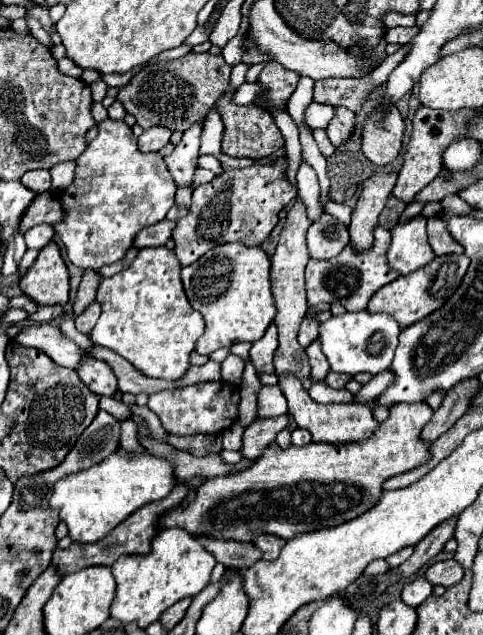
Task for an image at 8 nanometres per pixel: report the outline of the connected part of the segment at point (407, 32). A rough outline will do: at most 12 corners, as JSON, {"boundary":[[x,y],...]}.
{"boundary":[[415,27],[387,29],[385,41],[407,45],[415,33]]}

